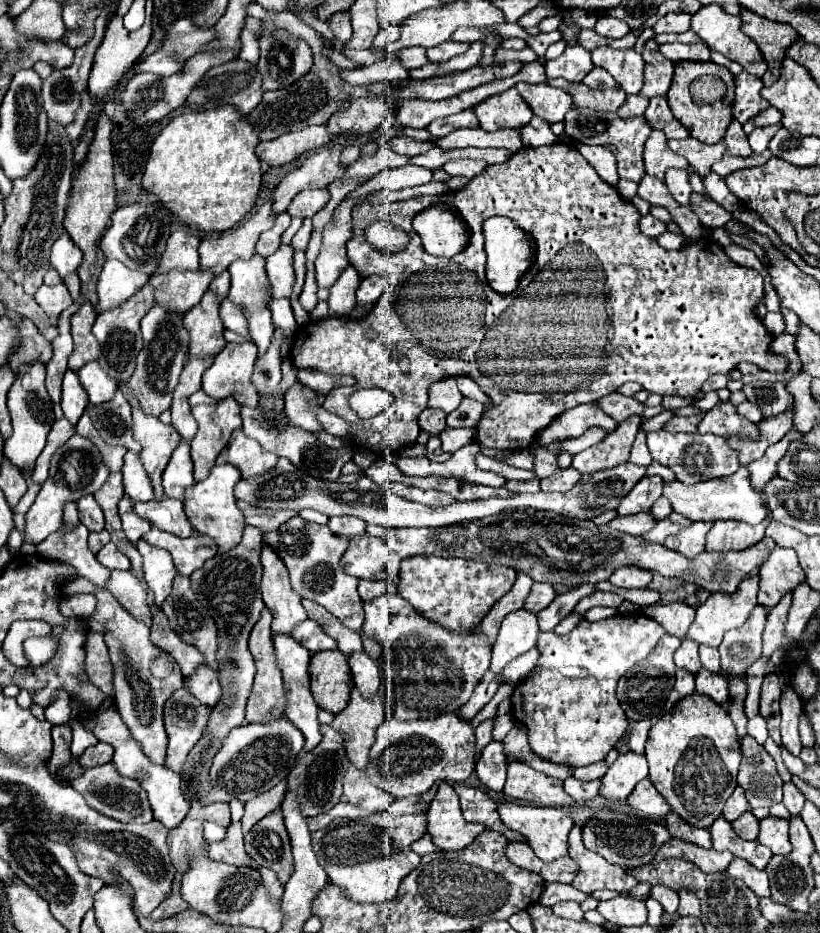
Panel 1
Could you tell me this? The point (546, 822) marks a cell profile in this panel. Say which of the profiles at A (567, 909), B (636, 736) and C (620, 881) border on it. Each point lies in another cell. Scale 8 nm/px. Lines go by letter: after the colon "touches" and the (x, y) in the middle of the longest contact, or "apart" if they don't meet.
A: apart
B: apart
C: touches (569, 839)

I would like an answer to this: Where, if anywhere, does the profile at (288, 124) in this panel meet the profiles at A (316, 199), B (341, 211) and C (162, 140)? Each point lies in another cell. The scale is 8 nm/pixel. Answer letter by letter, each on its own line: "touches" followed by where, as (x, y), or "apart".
A: apart
B: apart
C: touches (252, 127)

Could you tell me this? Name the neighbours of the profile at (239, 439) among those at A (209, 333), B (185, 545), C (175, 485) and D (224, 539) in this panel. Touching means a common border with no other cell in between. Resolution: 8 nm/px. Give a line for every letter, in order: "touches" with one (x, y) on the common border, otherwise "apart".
A: apart
B: apart
C: apart
D: touches (237, 468)

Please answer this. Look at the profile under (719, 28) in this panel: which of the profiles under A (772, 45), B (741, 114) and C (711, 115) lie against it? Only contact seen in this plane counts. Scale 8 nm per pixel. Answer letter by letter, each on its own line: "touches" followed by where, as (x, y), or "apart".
A: touches (756, 45)
B: touches (752, 73)
C: apart

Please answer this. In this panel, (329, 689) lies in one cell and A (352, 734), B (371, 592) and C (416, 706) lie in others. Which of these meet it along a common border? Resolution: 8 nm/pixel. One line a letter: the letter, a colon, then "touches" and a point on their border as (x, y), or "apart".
A: touches (347, 703)
B: apart
C: apart

